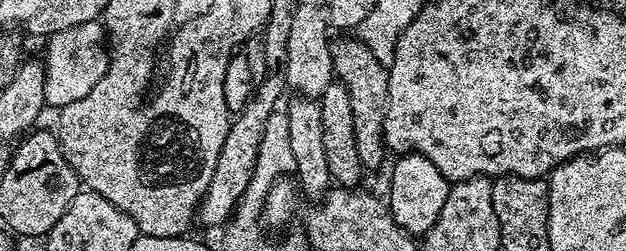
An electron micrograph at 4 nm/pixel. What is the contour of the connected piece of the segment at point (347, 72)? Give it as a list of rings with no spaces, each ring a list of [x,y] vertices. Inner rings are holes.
[[[340,36],[332,42],[332,72],[338,81],[350,92],[350,105],[354,111],[354,141],[358,147],[358,156],[365,171],[372,172],[384,162],[386,147],[384,144],[384,117],[388,111],[388,72],[355,36]]]

